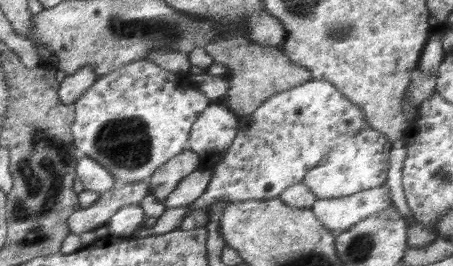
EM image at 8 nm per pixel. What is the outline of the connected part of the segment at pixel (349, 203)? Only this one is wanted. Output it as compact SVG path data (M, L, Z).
M381 186L350 196L317 199L311 210L325 227L337 234L380 214L392 203L388 187Z

